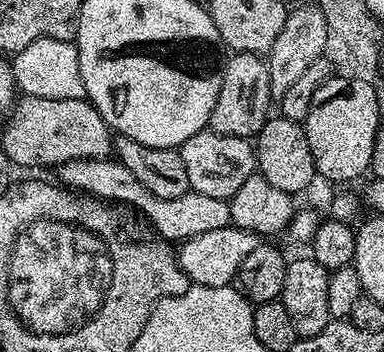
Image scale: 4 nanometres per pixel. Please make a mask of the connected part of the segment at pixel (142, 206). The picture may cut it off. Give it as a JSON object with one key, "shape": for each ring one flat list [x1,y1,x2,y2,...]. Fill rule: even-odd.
{"shape":[[117,158,100,160,73,160,60,164,56,169,57,183,83,196,114,204,131,204,138,212,143,212,154,223,159,237,167,242,181,242,196,234,208,234,208,230,220,230,231,227,230,202,220,198,212,198,208,194,188,191,180,194,180,198,156,198,144,182,139,182,136,174,128,170]]}

